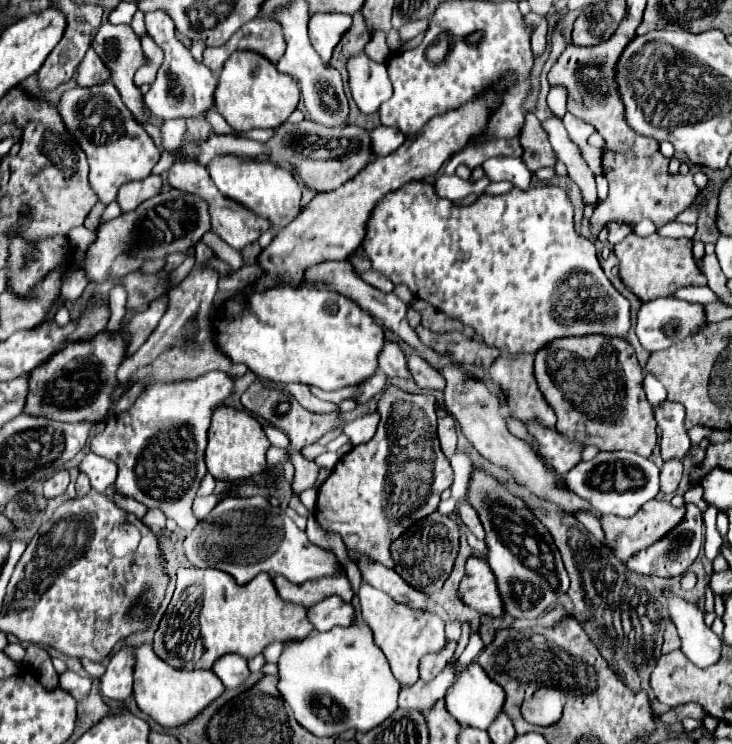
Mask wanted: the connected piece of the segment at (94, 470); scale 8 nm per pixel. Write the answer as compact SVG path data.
M88 453L86 459L80 463L80 471L86 473L92 481L92 489L106 493L108 487L114 489L114 495L122 495L116 489L116 477L118 477L118 469L114 467L114 463L110 463L104 457L98 457L94 453Z

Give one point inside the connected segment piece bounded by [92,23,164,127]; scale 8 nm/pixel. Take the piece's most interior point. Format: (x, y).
(118, 46)

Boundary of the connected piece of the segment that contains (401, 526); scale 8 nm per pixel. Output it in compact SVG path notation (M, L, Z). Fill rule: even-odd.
M390 385L384 395L378 401L378 415L380 423L376 429L376 435L362 445L356 445L350 453L340 457L330 477L320 485L318 489L318 505L316 505L316 519L318 523L328 529L342 535L348 551L362 551L368 553L370 559L378 559L380 563L386 563L386 567L392 567L390 559L390 543L406 531L412 523L418 519L430 515L436 511L440 503L440 495L444 489L452 485L452 467L450 459L442 453L438 433L436 433L436 399L434 395L412 395L402 391L400 387ZM388 459L394 459L390 463Z

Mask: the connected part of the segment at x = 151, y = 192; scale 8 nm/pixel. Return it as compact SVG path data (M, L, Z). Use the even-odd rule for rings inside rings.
M150 175L142 181L134 181L134 183L126 183L120 187L118 191L118 203L122 207L122 211L130 211L134 207L138 207L138 203L158 195L162 191L162 177L160 175Z

